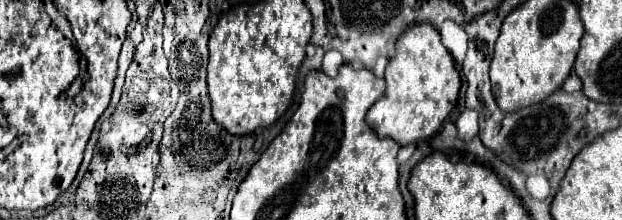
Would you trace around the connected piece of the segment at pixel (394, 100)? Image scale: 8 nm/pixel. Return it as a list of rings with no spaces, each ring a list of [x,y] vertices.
[[[414,23],[406,27],[396,41],[396,51],[386,65],[386,91],[368,109],[366,123],[380,135],[390,137],[398,145],[432,139],[444,119],[456,105],[460,91],[460,73],[448,49],[442,45],[440,33],[430,23]]]

